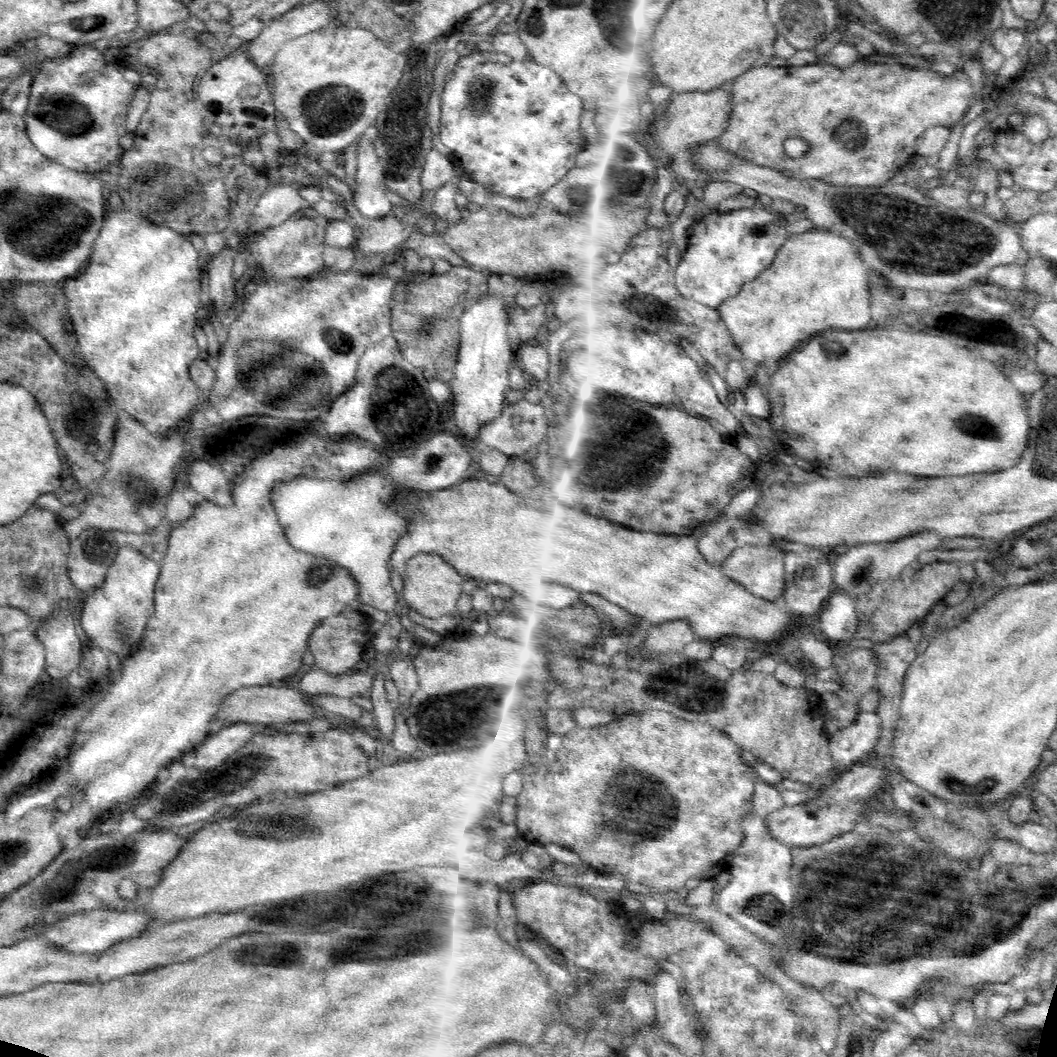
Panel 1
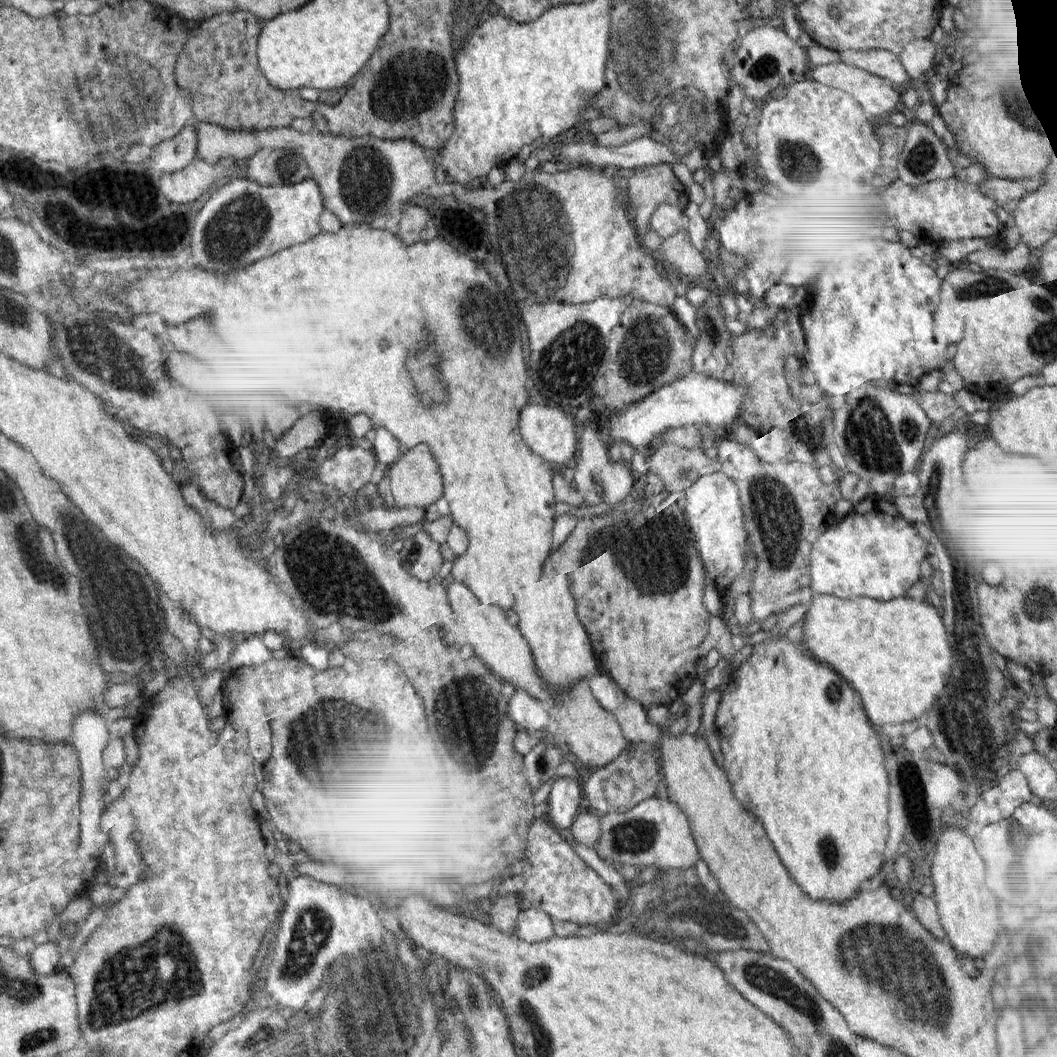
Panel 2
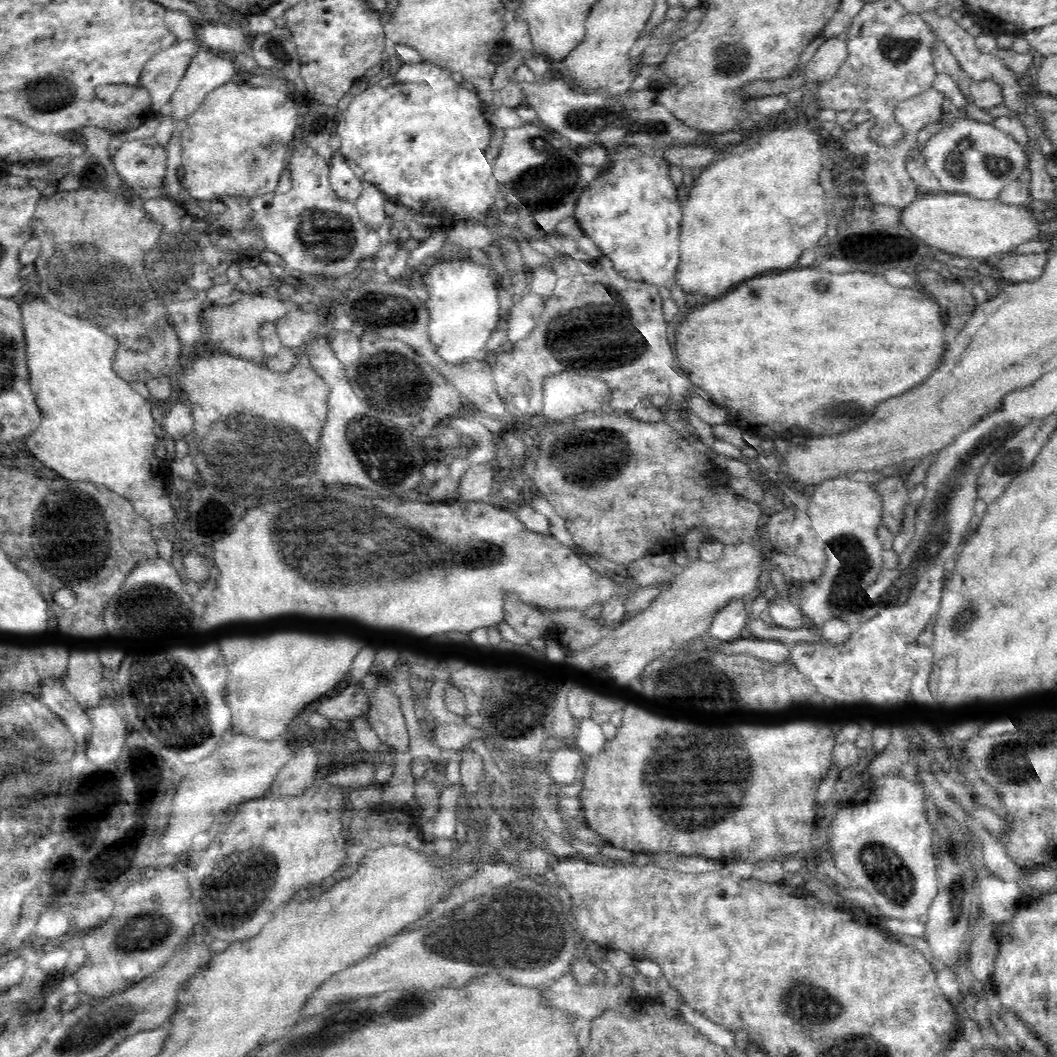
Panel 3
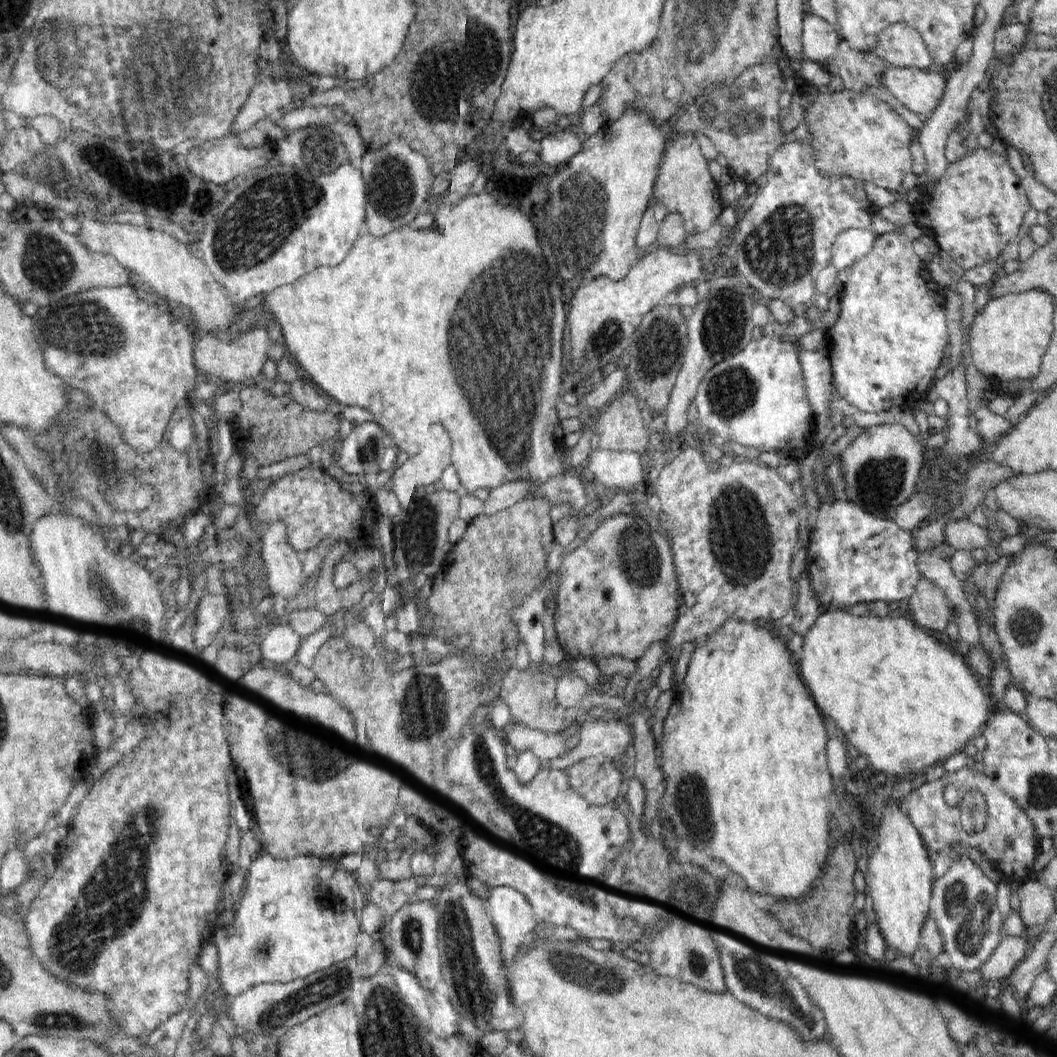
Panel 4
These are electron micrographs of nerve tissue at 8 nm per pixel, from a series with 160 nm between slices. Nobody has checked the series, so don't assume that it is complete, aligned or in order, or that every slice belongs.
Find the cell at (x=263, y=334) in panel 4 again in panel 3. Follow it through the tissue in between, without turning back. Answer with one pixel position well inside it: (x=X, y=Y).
(x=302, y=772)

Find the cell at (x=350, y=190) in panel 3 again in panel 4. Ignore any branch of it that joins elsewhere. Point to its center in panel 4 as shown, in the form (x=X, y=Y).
(x=850, y=245)

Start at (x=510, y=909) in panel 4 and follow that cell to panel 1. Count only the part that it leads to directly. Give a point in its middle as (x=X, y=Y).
(x=850, y=744)

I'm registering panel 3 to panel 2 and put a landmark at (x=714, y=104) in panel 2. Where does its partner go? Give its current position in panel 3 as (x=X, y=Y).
(x=174, y=235)

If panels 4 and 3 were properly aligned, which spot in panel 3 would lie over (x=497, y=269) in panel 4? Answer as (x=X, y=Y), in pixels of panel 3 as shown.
(x=282, y=542)

